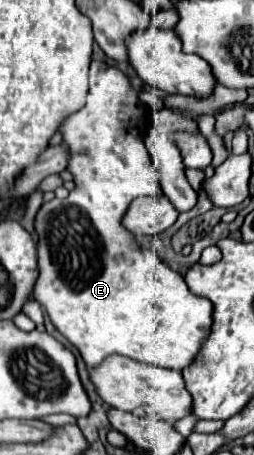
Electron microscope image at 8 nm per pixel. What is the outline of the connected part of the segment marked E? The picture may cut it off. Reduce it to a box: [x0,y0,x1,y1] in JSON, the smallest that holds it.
[33,62,213,370]

